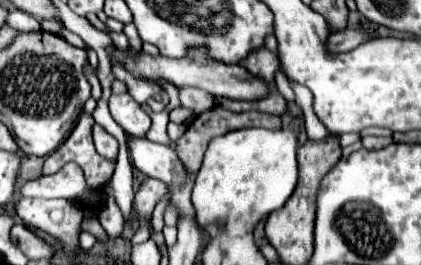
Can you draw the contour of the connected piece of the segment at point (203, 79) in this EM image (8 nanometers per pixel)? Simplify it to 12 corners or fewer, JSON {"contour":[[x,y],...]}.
{"contour":[[124,49],[112,57],[134,77],[200,87],[214,97],[260,101],[262,77],[192,49],[184,59]]}

